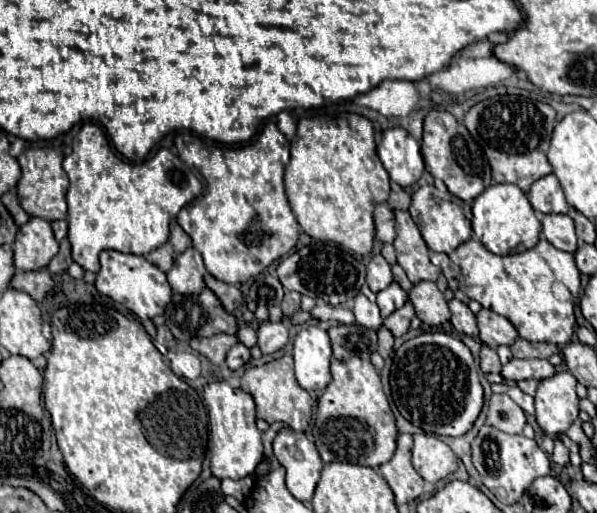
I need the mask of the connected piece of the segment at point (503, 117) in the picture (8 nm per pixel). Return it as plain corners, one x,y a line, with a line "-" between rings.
494,96
478,102
464,116
466,128
482,146
490,162
492,178
496,182
516,184
524,194
530,190
532,182
552,172
552,166
546,160
546,150
550,148
554,120
556,112
552,106
524,96

